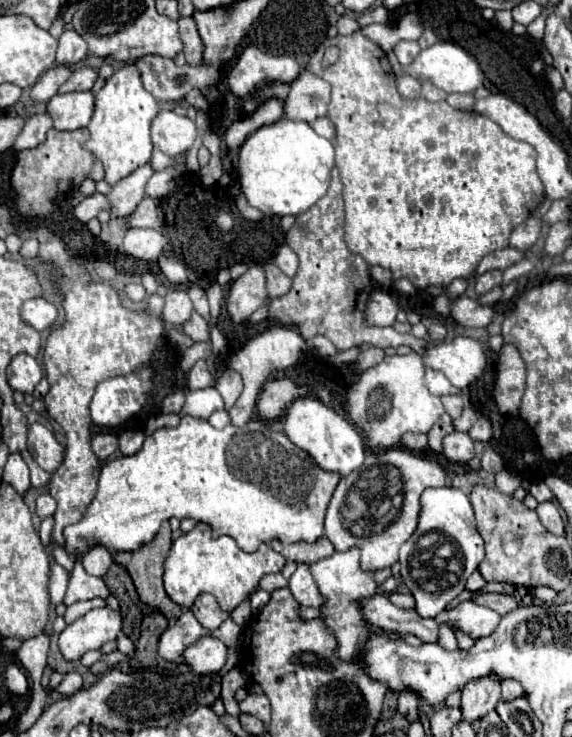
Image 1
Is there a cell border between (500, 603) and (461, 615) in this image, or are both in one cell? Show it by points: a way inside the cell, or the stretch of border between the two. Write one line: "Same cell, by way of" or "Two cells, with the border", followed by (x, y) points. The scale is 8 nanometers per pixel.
Two cells, with the border (471, 601), (477, 602), (480, 606), (491, 608), (501, 617)

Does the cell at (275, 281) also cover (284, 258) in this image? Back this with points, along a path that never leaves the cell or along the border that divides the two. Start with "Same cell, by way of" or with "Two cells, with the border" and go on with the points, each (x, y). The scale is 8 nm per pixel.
Two cells, with the border (272, 260), (273, 263), (284, 274), (286, 274), (286, 276), (291, 277)

